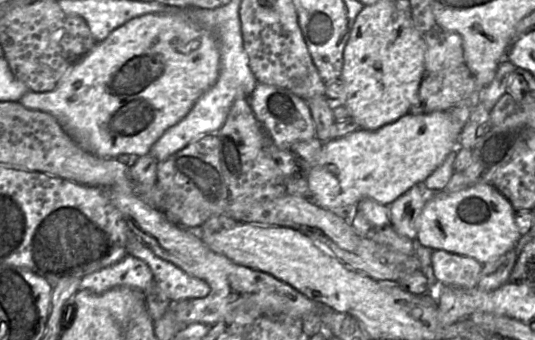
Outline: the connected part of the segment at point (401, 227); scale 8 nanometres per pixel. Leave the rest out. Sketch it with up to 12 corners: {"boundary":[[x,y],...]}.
{"boundary":[[418,184],[389,205],[399,235],[417,240],[428,195]]}

